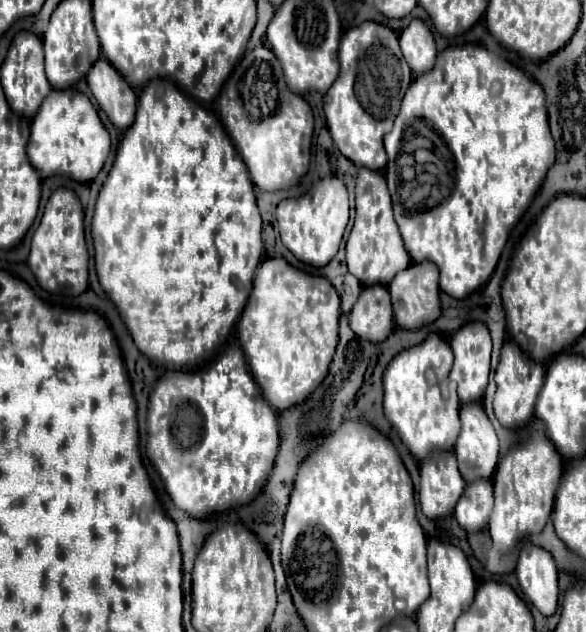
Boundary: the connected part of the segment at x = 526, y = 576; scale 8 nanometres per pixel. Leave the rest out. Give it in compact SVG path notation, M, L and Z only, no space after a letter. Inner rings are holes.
M525 544L517 560L517 580L527 600L543 614L553 616L559 600L557 568L553 556L533 544Z

